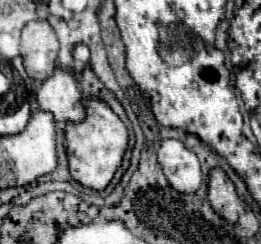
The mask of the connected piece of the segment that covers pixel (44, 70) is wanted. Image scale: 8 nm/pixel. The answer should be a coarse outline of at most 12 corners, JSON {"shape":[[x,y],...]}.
{"shape":[[48,21],[22,29],[20,55],[30,79],[54,73],[58,37]]}

